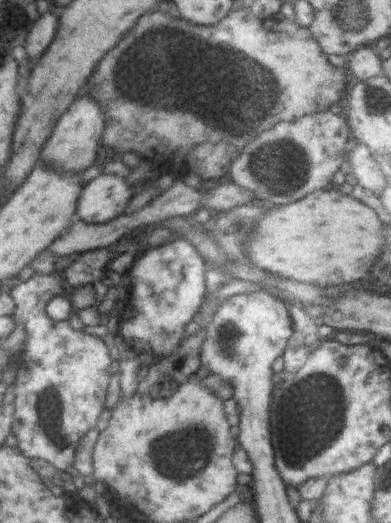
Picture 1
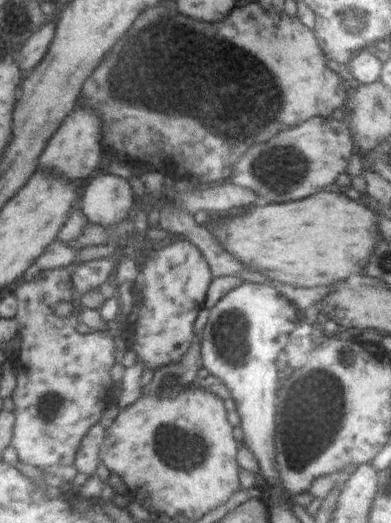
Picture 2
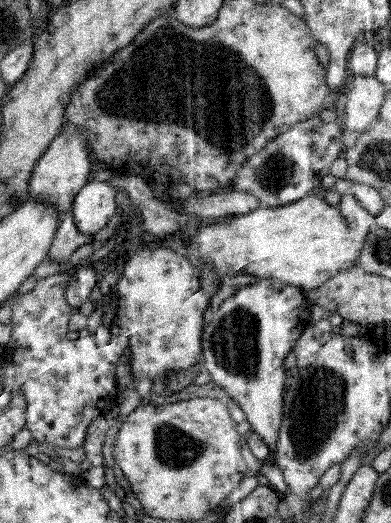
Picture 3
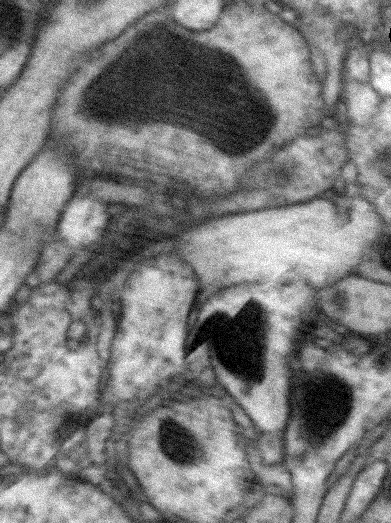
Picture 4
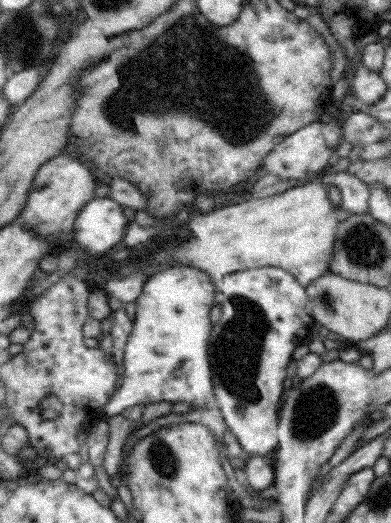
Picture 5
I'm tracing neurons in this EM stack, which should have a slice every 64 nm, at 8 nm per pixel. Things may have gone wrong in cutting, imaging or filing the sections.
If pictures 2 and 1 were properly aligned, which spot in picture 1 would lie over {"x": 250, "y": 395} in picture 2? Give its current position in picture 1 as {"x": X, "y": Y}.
{"x": 248, "y": 398}

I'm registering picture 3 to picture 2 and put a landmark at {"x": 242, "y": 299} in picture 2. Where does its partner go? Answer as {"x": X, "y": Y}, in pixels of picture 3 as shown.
{"x": 248, "y": 304}

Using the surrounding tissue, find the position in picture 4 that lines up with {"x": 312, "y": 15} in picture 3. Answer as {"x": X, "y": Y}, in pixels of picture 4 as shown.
{"x": 307, "y": 26}

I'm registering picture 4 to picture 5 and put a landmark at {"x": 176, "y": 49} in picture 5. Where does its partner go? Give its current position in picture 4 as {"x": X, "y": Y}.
{"x": 150, "y": 61}

